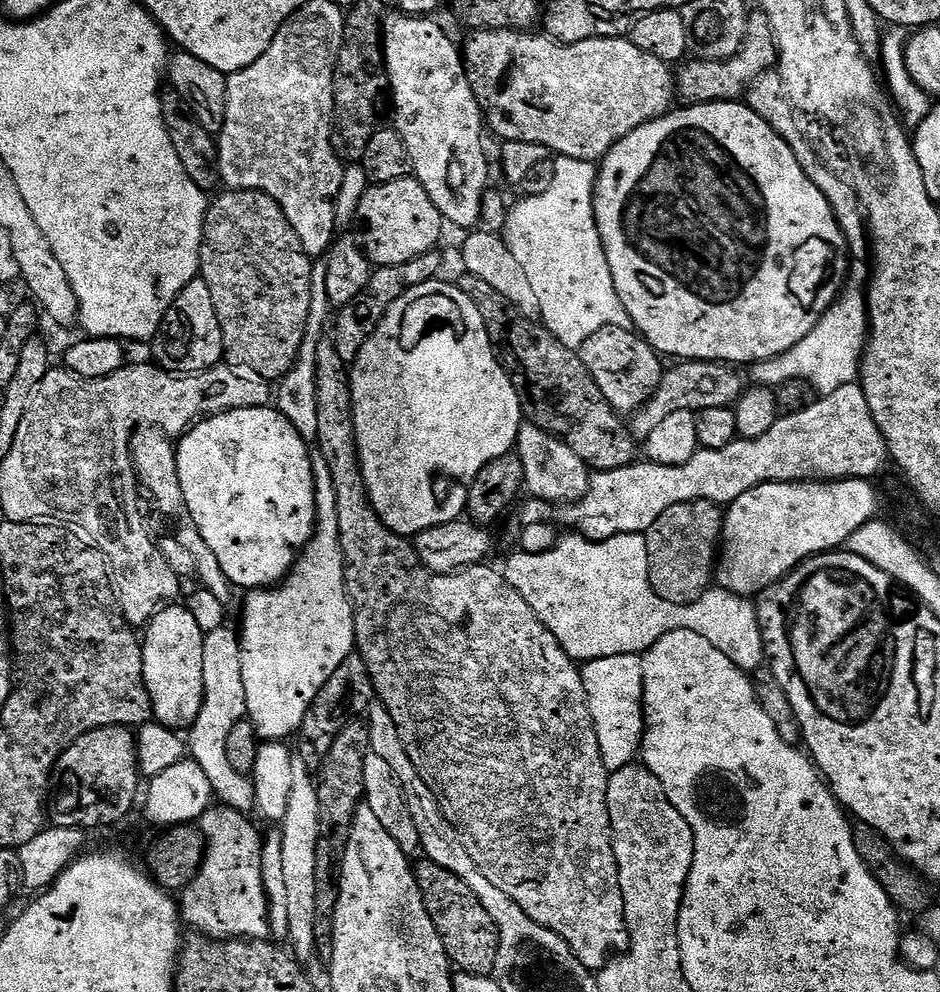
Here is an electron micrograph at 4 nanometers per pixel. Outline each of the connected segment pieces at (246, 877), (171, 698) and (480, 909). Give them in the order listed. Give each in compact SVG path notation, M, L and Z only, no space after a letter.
M213 806L200 817L204 864L178 900L183 923L213 940L268 940L270 936L268 899L262 882L262 832L244 816L238 808Z
M180 602L161 608L143 629L144 681L155 723L173 730L188 730L198 718L204 705L202 650L205 635L187 606Z
M424 858L421 861L414 868L418 890L434 922L434 930L438 930L438 938L442 938L442 946L449 961L459 971L475 976L489 975L496 966L500 941L496 923L490 918L490 914L486 914L482 902L478 902L478 894L474 894L474 890L470 890L470 886L466 886L466 882L458 878L458 874L450 874L450 870L438 866L433 860Z

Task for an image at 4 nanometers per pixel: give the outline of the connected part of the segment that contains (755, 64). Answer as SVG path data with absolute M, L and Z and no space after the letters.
M752 10L748 14L748 37L746 37L743 46L738 50L738 54L734 54L725 60L692 58L687 62L681 63L674 76L676 91L679 99L684 99L681 101L688 106L693 104L736 102L747 93L750 85L759 76L773 71L777 64L776 39L774 38L774 30L770 26L770 18L766 18L764 12Z

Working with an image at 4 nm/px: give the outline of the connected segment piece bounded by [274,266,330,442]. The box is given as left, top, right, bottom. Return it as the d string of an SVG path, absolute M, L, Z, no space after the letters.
M316 266L312 270L312 297L310 298L310 314L308 315L308 329L300 347L300 358L289 372L278 382L274 392L275 407L287 418L290 426L298 430L303 440L315 441L318 434L318 396L316 394L316 358L318 346L324 333L324 323L330 320L330 305L326 298L326 274L323 267Z

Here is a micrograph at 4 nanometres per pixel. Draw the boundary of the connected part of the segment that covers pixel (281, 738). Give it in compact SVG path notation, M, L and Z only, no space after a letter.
M319 450L312 452L312 473L314 474L314 502L316 503L316 528L312 531L312 536L308 539L308 544L296 557L296 565L292 571L284 577L283 581L273 585L268 589L251 589L245 596L244 612L242 614L242 630L240 629L240 657L242 658L242 684L246 691L246 713L256 728L259 739L264 742L284 742L289 738L295 737L302 726L302 718L306 718L306 710L318 698L318 690L330 682L330 674L346 662L346 658L353 655L356 646L356 616L352 612L352 600L348 596L348 587L344 584L344 555L342 554L342 542L338 534L338 501L334 494L334 478L330 478L330 466L328 460Z

